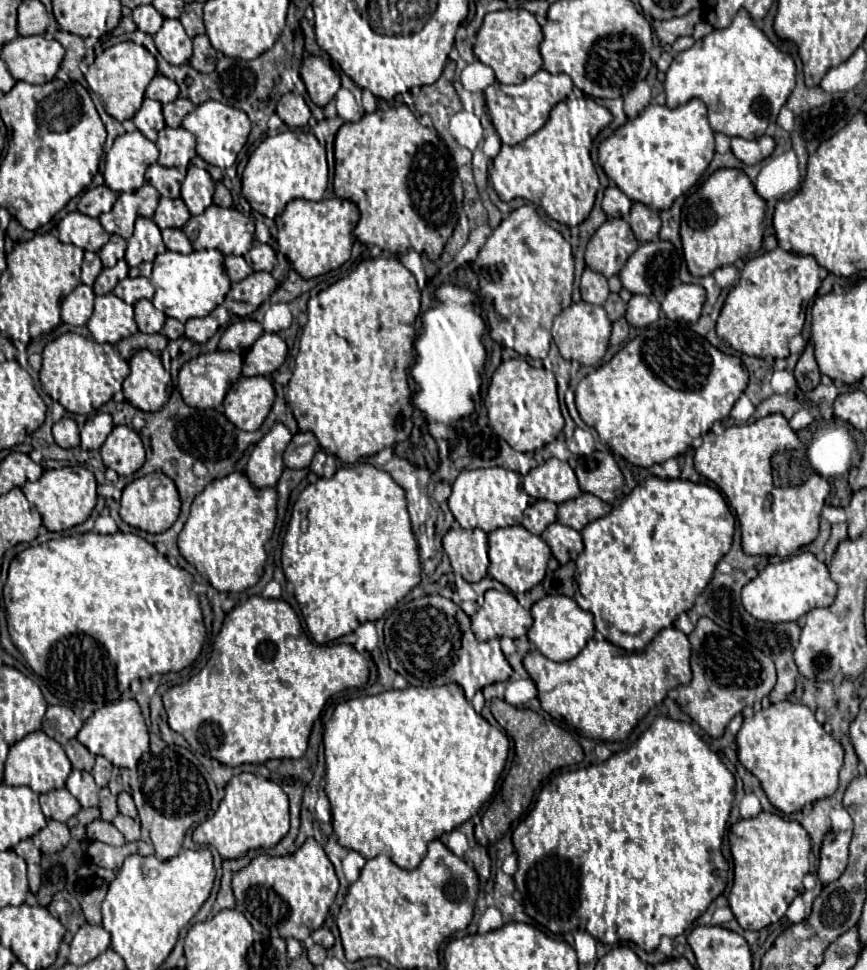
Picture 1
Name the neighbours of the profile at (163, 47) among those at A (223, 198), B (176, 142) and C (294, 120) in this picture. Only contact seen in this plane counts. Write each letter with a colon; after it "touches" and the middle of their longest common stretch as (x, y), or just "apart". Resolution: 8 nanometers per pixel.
A: apart
B: apart
C: apart

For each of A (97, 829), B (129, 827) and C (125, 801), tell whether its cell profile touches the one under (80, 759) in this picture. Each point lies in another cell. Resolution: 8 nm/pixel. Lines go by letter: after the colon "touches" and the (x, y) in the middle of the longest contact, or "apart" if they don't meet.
A: apart
B: apart
C: apart

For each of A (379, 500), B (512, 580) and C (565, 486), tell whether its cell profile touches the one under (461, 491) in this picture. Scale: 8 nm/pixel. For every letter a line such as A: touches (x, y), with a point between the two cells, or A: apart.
A: apart
B: touches (504, 527)
C: touches (524, 490)

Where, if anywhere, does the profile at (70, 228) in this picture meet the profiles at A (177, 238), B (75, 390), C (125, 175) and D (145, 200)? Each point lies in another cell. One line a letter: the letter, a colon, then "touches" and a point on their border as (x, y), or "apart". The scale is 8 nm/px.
A: apart
B: apart
C: apart
D: touches (103, 227)

